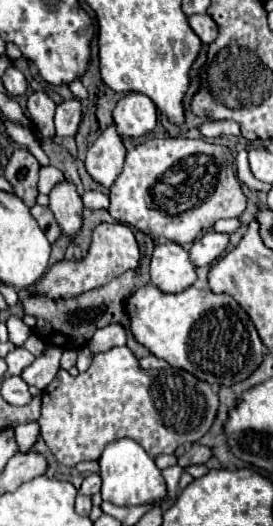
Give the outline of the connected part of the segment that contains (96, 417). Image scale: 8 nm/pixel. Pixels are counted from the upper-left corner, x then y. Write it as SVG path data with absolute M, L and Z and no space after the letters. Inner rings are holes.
M123 346L93 354L91 366L79 376L71 376L67 370L59 370L51 386L43 390L39 424L41 436L53 450L57 460L65 466L77 466L85 460L99 460L99 454L103 454L107 442L117 442L119 438L131 438L139 442L151 458L157 458L161 454L173 454L177 446L197 442L203 434L207 434L217 416L217 410L219 398L207 382L195 378L185 370L175 368L167 368L163 370L163 374L157 372L155 376L153 372L143 370L131 350ZM157 378L163 378L163 382L159 382L159 388L153 388L153 382Z

